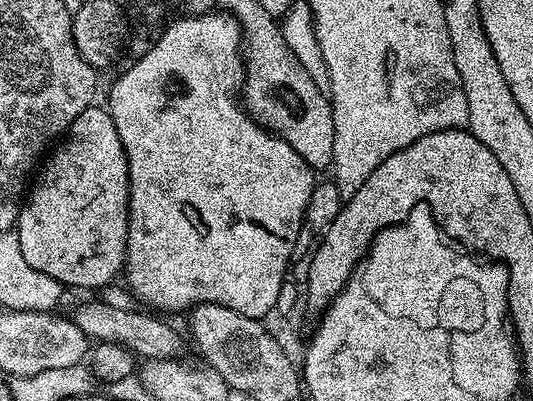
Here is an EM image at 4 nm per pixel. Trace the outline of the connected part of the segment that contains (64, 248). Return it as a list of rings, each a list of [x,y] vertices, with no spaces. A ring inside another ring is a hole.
[[[103,106],[97,107],[84,107],[83,112],[72,122],[65,132],[67,141],[44,166],[35,189],[33,184],[17,217],[21,254],[27,267],[38,275],[53,278],[56,284],[62,284],[68,289],[103,288],[125,268],[129,166],[125,146],[121,146],[121,134],[117,134],[110,111]]]

